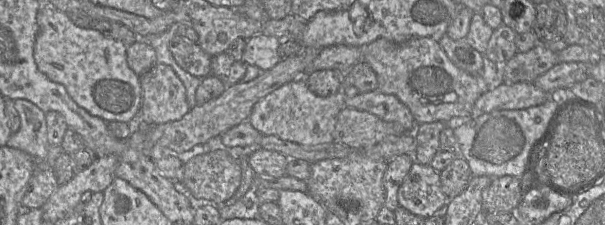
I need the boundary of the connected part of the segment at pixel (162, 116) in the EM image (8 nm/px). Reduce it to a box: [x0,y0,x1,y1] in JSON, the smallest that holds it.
[139,63,190,125]

